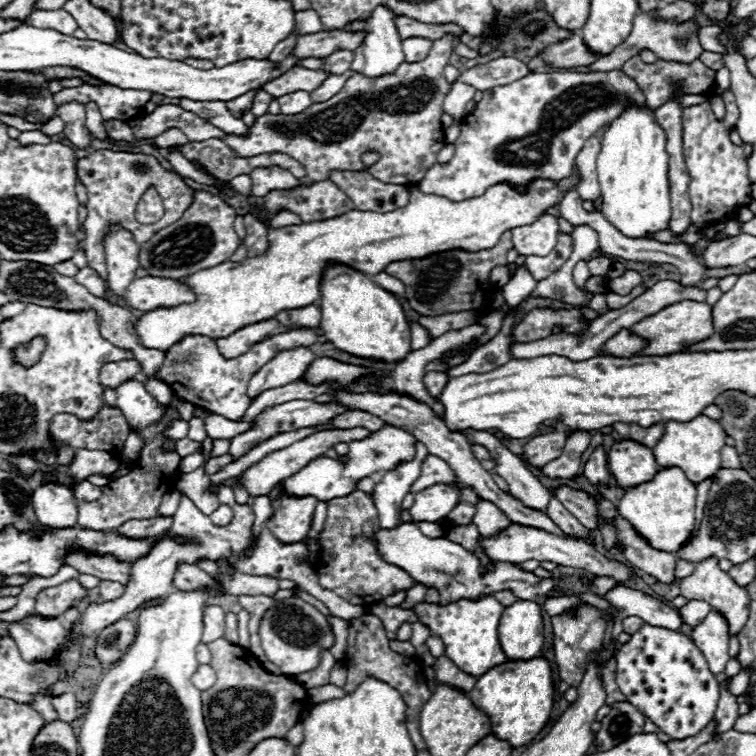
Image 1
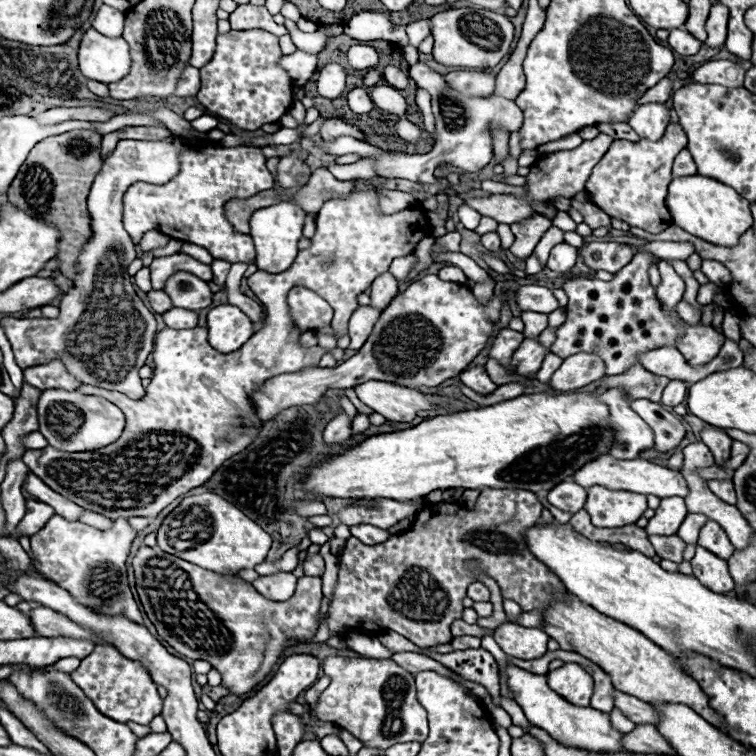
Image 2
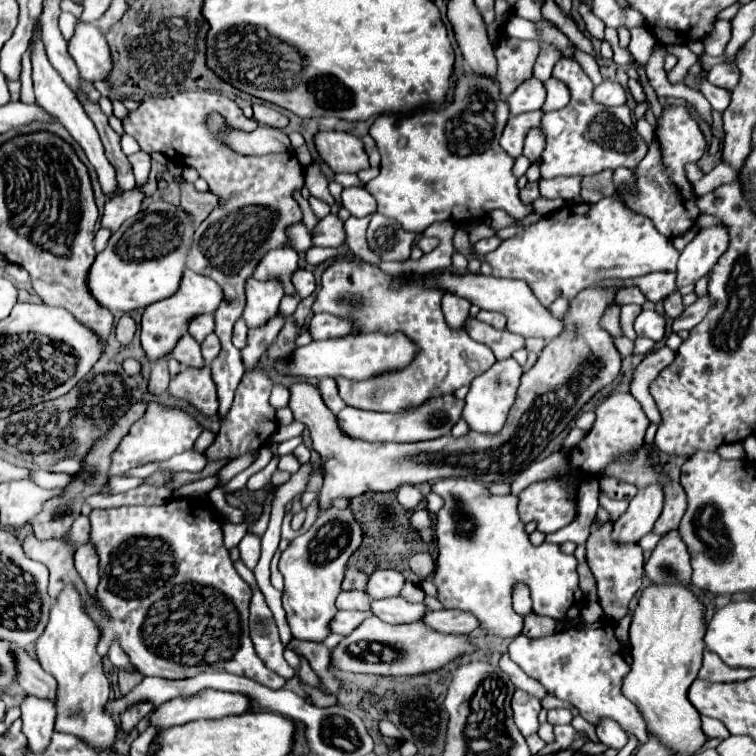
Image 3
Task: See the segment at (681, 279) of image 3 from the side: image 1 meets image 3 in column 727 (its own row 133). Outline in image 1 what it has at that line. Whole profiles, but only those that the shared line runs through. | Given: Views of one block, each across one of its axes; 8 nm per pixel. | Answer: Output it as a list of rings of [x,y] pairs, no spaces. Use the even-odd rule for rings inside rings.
[[[182,98],[180,106],[192,110],[194,114],[200,114],[204,120],[216,124],[226,134],[238,134],[238,136],[248,134],[248,126],[240,118],[234,118],[230,110],[224,106],[224,102],[196,102],[196,100]]]

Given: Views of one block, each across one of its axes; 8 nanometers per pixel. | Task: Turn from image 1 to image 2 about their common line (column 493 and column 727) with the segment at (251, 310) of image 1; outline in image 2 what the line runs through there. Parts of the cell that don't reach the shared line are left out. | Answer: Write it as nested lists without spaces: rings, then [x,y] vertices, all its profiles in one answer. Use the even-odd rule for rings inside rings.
[[[684,176],[674,178],[668,190],[666,206],[672,214],[672,220],[676,226],[684,228],[692,236],[704,238],[706,242],[716,242],[718,246],[734,246],[740,234],[744,234],[748,228],[752,228],[752,214],[750,214],[750,202],[744,200],[736,190],[730,186],[706,178],[706,176]]]

